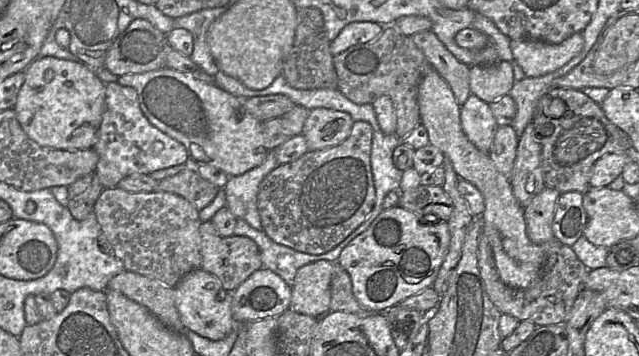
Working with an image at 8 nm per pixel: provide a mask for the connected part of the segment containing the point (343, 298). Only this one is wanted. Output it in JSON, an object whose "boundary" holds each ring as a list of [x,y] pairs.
{"boundary":[[[334,263],[334,270],[331,279],[331,311],[343,311],[347,313],[353,313],[361,317],[370,316],[374,313],[382,312],[372,312],[371,310],[363,307],[353,294],[352,282],[349,274],[344,270],[338,263]]]}

